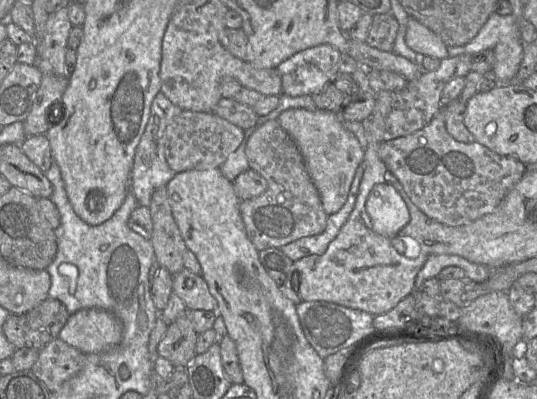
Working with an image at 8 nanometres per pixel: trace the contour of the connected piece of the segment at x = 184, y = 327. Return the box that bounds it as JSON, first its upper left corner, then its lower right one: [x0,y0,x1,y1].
[157,313,198,367]

